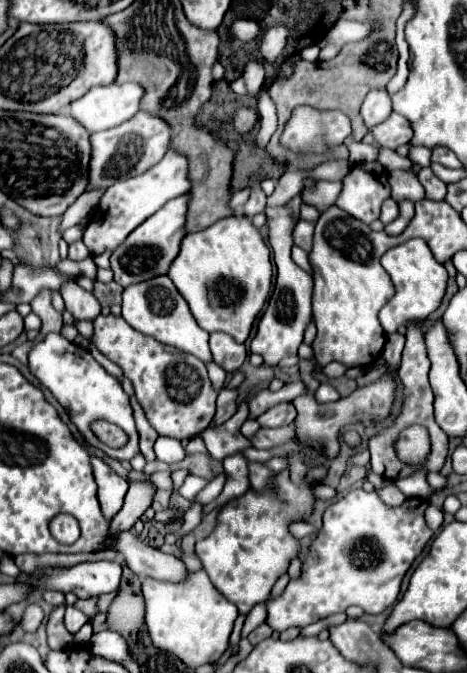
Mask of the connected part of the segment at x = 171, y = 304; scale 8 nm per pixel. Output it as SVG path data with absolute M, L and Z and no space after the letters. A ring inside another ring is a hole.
M155 276L147 282L133 284L125 288L123 292L123 318L139 332L157 338L163 344L175 346L183 352L189 352L197 356L203 362L211 360L209 344L207 344L207 332L201 330L185 302L185 298L179 294L175 284L169 276Z

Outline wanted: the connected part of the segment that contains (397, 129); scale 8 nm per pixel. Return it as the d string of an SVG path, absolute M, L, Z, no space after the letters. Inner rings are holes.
M391 112L391 116L385 122L377 124L371 130L371 134L379 146L389 148L389 150L395 150L401 144L409 144L413 138L411 124L407 122L407 118L403 118L397 112Z

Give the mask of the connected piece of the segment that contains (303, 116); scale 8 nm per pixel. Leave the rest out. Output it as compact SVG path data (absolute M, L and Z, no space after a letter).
M297 106L283 128L281 146L293 152L329 152L331 146L343 144L346 137L351 134L351 123L345 114L332 113L331 110L317 110L313 106Z

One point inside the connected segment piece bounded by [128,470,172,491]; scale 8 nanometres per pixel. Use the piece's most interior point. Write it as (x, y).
(162, 480)

